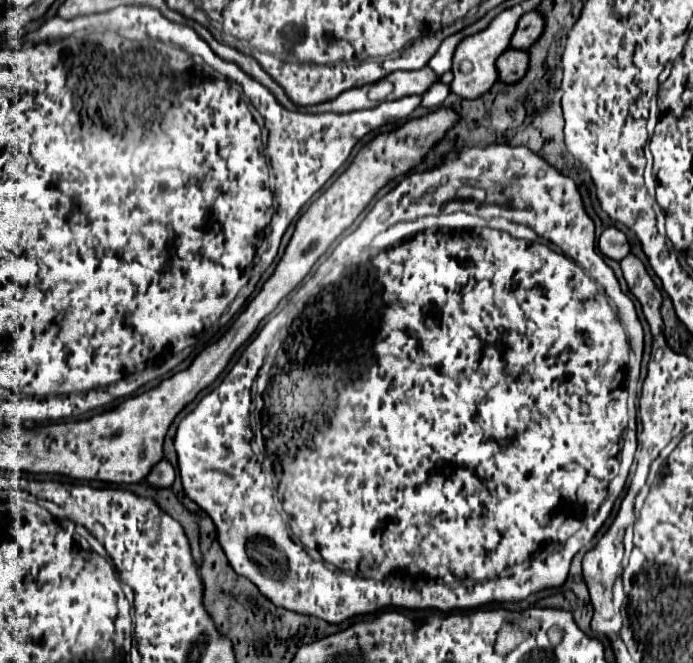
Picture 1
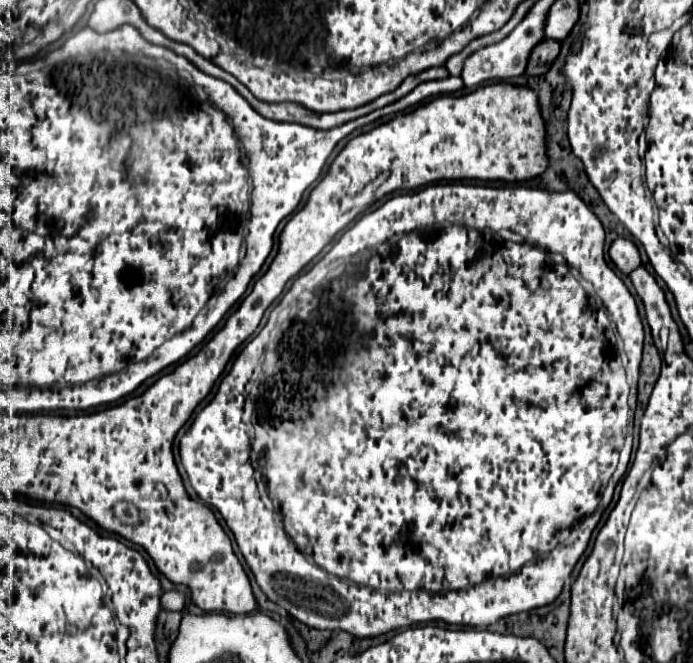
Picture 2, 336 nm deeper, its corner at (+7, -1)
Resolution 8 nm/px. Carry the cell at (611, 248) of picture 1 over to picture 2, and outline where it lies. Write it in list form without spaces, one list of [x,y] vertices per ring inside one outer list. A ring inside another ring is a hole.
[[[617,238],[611,248],[609,248],[609,256],[615,262],[615,266],[623,272],[623,274],[631,274],[633,268],[641,266],[641,258],[639,258],[639,250],[637,246],[627,240],[627,238]]]

